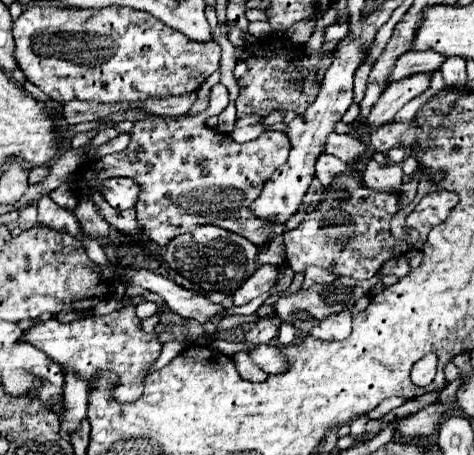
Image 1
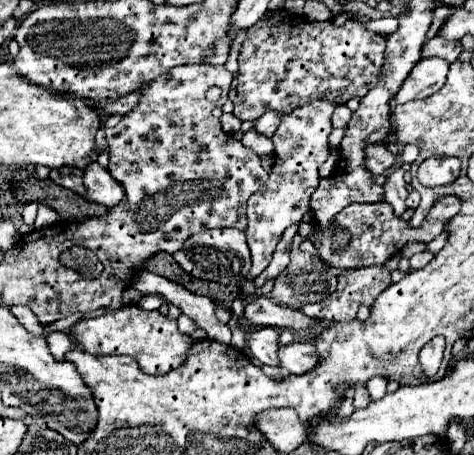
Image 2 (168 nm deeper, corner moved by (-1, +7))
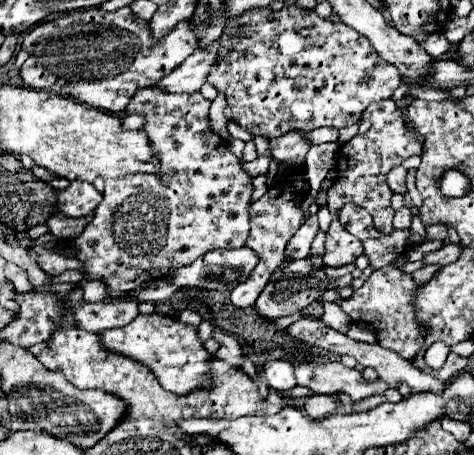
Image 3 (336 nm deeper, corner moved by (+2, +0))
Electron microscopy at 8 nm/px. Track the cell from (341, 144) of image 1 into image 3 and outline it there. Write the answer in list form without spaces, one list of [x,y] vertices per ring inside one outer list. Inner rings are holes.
[[[394,166],[394,168],[386,174],[386,182],[388,182],[388,186],[392,188],[392,192],[400,192],[400,194],[406,192],[406,182],[404,182],[404,178],[406,178],[406,168],[402,168],[402,166]]]

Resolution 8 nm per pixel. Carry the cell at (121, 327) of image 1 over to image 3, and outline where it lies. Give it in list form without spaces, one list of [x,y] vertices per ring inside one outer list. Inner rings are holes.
[[[138,314],[130,324],[122,328],[110,328],[98,334],[102,348],[106,348],[112,354],[122,354],[128,356],[136,362],[142,362],[152,370],[152,374],[158,378],[162,388],[176,392],[176,394],[186,394],[192,392],[194,388],[208,386],[210,376],[208,376],[208,360],[212,358],[204,344],[196,336],[196,328],[182,324],[176,318],[170,316],[160,316],[160,314]]]

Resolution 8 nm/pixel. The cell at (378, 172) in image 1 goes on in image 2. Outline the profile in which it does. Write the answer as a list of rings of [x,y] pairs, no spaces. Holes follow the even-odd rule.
[[[399,167],[391,169],[391,173],[387,175],[389,181],[383,187],[385,189],[385,201],[393,207],[393,213],[397,217],[401,217],[405,213],[405,209],[407,209],[407,205],[405,205],[405,199],[407,199],[407,183],[405,183],[403,175],[405,175],[403,169],[399,169]]]

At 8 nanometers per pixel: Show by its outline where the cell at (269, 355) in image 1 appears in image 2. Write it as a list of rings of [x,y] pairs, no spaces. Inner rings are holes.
[[[291,343],[279,349],[281,367],[289,369],[293,375],[309,373],[311,367],[315,367],[315,361],[319,361],[315,345],[311,343]]]

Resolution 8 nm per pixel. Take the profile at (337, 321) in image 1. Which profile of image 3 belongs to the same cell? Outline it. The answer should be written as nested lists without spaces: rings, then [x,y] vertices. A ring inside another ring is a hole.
[[[388,266],[374,270],[366,278],[366,282],[358,290],[354,290],[350,298],[342,300],[338,306],[350,320],[374,324],[376,332],[380,334],[382,346],[410,360],[420,350],[420,336],[424,336],[416,320],[412,320],[412,292],[416,292],[416,288],[418,284],[412,280],[410,274],[400,272],[396,266]]]

